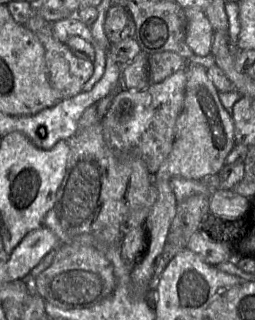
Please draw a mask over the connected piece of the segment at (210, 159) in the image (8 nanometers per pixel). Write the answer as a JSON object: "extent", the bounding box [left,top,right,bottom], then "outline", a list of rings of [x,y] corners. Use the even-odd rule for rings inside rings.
{"extent":[153,62,235,180],"outline":[[[187,62],[185,74],[187,82],[184,103],[176,121],[173,147],[167,159],[153,175],[154,180],[170,180],[174,177],[202,180],[206,176],[218,174],[235,145],[232,117],[222,106],[218,91],[208,78],[206,69]]]}

